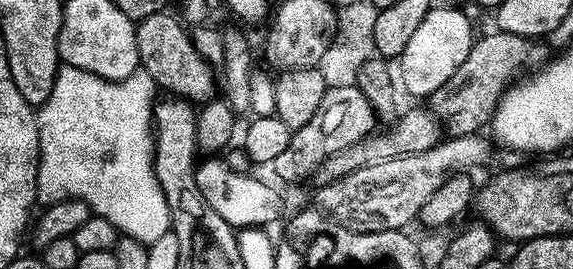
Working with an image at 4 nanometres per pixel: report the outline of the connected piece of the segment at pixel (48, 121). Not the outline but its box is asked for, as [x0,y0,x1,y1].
[36,65,172,244]

